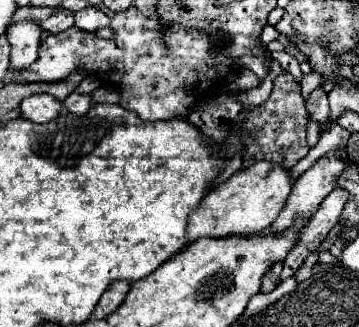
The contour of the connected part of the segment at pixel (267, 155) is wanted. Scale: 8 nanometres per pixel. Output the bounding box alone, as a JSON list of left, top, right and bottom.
[243,74,309,168]

